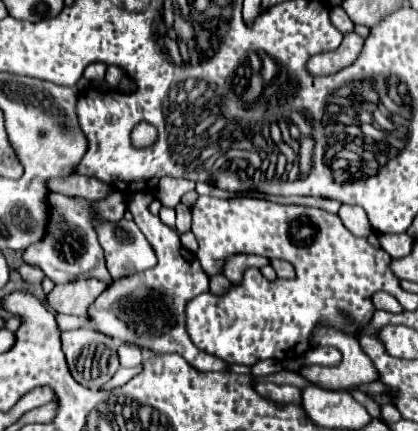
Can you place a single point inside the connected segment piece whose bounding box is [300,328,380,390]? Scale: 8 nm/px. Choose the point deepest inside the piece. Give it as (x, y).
(356, 368)

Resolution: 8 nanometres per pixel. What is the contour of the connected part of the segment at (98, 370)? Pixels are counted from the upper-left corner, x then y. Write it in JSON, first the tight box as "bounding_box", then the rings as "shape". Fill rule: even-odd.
{"bounding_box":[60,328,118,388],"shape":[[[76,328],[60,334],[62,338],[62,352],[68,362],[68,370],[74,376],[74,380],[86,388],[102,388],[118,370],[118,354],[116,354],[116,342],[108,336],[102,336],[100,332],[94,332],[90,328]]]}

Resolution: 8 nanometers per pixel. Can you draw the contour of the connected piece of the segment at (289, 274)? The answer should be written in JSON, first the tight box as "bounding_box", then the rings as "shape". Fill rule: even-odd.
{"bounding_box":[268,260,296,278],"shape":[[[268,260],[268,262],[274,266],[274,270],[276,270],[278,278],[294,278],[294,276],[296,276],[294,266],[292,266],[292,264],[288,264],[286,260]]]}

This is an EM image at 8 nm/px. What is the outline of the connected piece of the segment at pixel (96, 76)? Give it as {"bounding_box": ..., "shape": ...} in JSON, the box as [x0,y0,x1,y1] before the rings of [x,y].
{"bounding_box":[84,62,106,80],"shape":[[[94,62],[94,64],[86,66],[86,70],[84,70],[86,80],[104,80],[104,74],[106,74],[106,64],[104,62]]]}

